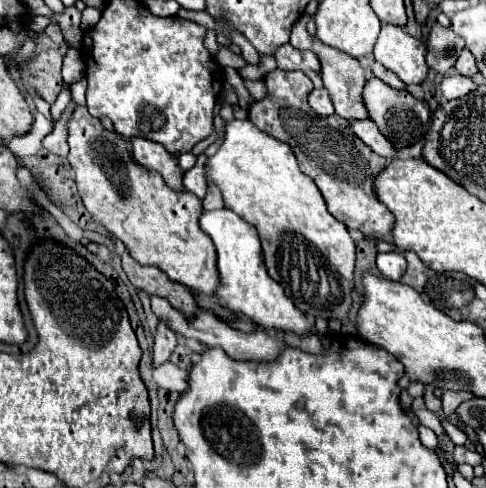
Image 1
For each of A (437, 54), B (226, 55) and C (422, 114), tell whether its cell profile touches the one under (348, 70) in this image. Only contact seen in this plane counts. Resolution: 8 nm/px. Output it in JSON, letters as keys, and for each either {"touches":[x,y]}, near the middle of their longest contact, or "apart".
{"A":"apart","B":"apart","C":{"touches":[363,99]}}

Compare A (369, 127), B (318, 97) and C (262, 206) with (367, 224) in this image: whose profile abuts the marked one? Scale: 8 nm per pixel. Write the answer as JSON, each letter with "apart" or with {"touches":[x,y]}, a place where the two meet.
{"A":{"touches":[365,142]},"B":{"touches":[311,106]},"C":{"touches":[300,170]}}

